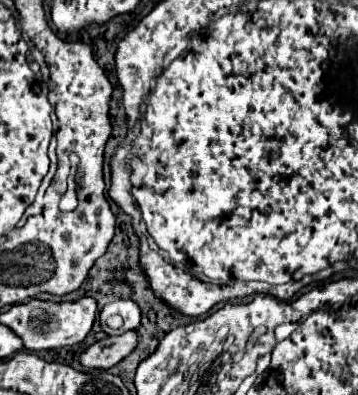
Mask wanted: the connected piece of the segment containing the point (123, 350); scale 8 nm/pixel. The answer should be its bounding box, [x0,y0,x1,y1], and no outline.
[81,330,139,370]

